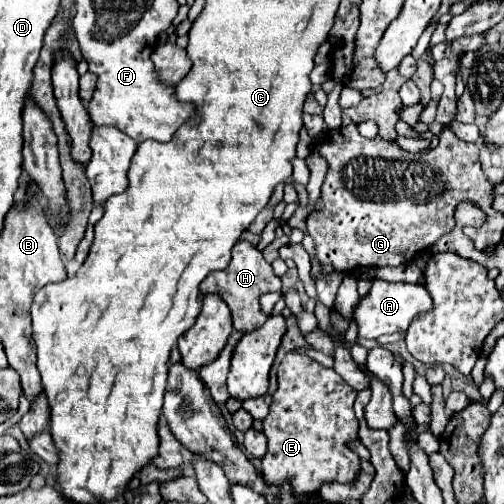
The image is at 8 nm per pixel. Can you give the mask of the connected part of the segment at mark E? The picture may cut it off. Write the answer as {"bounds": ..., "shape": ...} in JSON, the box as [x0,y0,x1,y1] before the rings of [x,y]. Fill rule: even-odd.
{"bounds":[261,351,361,495],"shape":[[[297,351],[287,353],[283,363],[279,365],[277,377],[279,377],[279,387],[273,395],[271,411],[263,419],[263,433],[269,441],[261,467],[263,479],[271,485],[279,485],[285,479],[291,479],[291,487],[295,495],[315,495],[319,487],[325,485],[327,481],[353,483],[361,471],[361,459],[349,447],[349,443],[357,441],[357,431],[359,431],[359,423],[353,411],[355,391],[333,369],[319,365],[309,355]]]}

